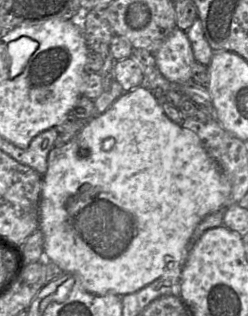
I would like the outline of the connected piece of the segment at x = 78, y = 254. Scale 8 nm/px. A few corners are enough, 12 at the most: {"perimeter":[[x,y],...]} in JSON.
{"perimeter":[[152,93],[54,147],[44,259],[124,296],[230,187]]}

